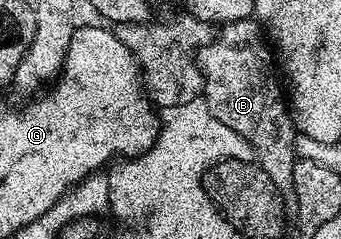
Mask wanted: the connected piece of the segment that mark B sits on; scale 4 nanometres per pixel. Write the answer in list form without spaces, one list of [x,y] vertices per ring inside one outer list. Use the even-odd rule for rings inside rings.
[[[252,18],[223,23],[212,42],[200,49],[198,61],[204,77],[202,98],[210,112],[214,112],[226,128],[234,128],[238,136],[249,142],[255,161],[268,173],[270,180],[274,180],[280,193],[291,195],[294,164],[298,160],[298,131],[286,105],[281,79],[272,75],[274,54],[262,37],[261,27]]]

